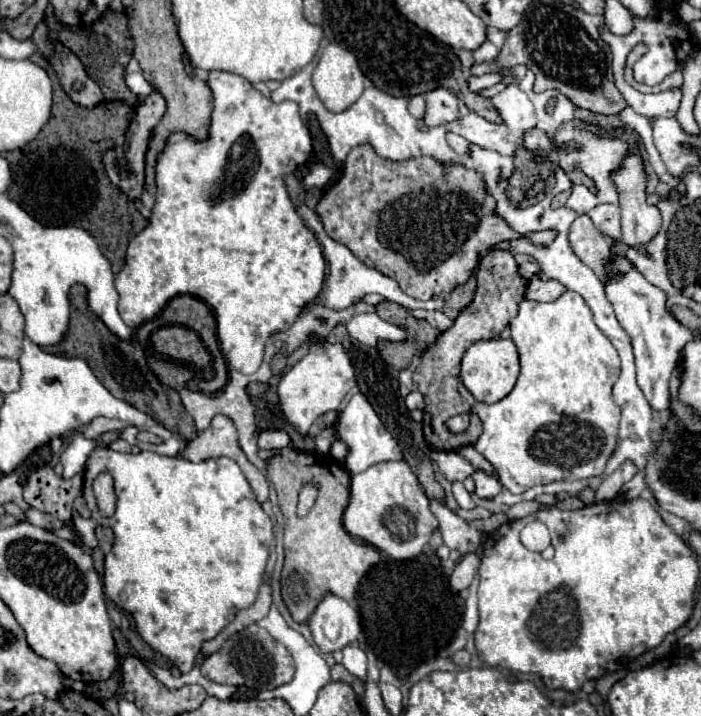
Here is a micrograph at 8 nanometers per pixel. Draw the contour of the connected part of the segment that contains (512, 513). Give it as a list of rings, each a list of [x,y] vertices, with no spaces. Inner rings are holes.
[[[533,500],[533,502],[521,502],[521,504],[515,504],[515,506],[511,506],[511,508],[507,510],[507,518],[509,518],[509,520],[519,520],[519,518],[531,516],[531,514],[535,514],[535,512],[539,512],[539,510],[543,510],[543,508],[549,508],[549,506],[537,504],[535,500]]]

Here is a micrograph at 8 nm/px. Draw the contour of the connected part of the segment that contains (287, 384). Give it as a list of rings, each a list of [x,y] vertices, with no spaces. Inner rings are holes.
[[[315,342],[311,344],[309,354],[299,360],[279,382],[279,402],[285,418],[303,434],[307,432],[309,424],[315,422],[321,414],[329,410],[337,410],[345,394],[355,386],[355,368],[343,348],[343,344],[331,342]]]

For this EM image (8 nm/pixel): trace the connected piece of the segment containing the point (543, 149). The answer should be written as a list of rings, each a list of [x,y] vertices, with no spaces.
[[[533,128],[533,130],[525,136],[523,146],[525,146],[527,150],[531,150],[531,152],[537,156],[537,160],[543,160],[543,158],[553,150],[553,144],[545,138],[545,134],[543,134],[539,128]]]

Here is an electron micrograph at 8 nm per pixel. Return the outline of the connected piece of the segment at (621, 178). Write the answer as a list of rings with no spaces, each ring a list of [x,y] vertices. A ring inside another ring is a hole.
[[[629,144],[629,152],[623,158],[621,166],[611,172],[611,182],[615,184],[619,192],[619,208],[621,208],[621,230],[623,230],[623,242],[629,246],[641,246],[649,242],[661,228],[661,212],[657,206],[647,204],[647,180],[649,174],[645,170],[645,160],[641,156],[639,144]]]

